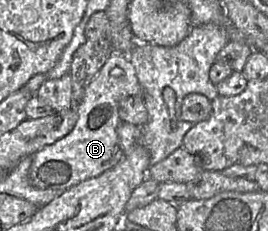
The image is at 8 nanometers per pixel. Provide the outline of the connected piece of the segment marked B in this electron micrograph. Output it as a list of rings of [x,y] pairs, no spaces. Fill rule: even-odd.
[[[113,51],[86,88],[81,101],[75,104],[78,120],[73,130],[55,143],[45,146],[32,155],[29,170],[31,185],[43,190],[65,191],[83,181],[100,176],[116,166],[124,157],[118,135],[118,127],[122,122],[118,113],[119,104],[123,99],[135,96],[142,96],[142,87],[137,79],[134,66],[127,54]]]

